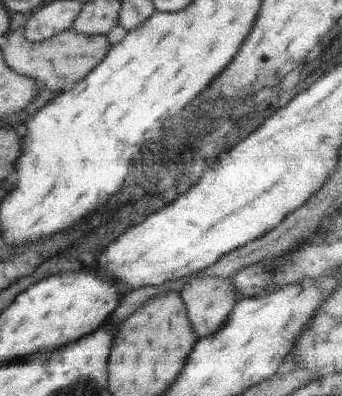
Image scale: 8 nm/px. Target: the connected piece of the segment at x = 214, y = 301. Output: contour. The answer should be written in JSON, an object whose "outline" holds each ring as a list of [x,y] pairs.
{"outline":[[[221,276],[195,278],[181,288],[180,296],[198,339],[216,333],[239,301],[235,286]]]}

